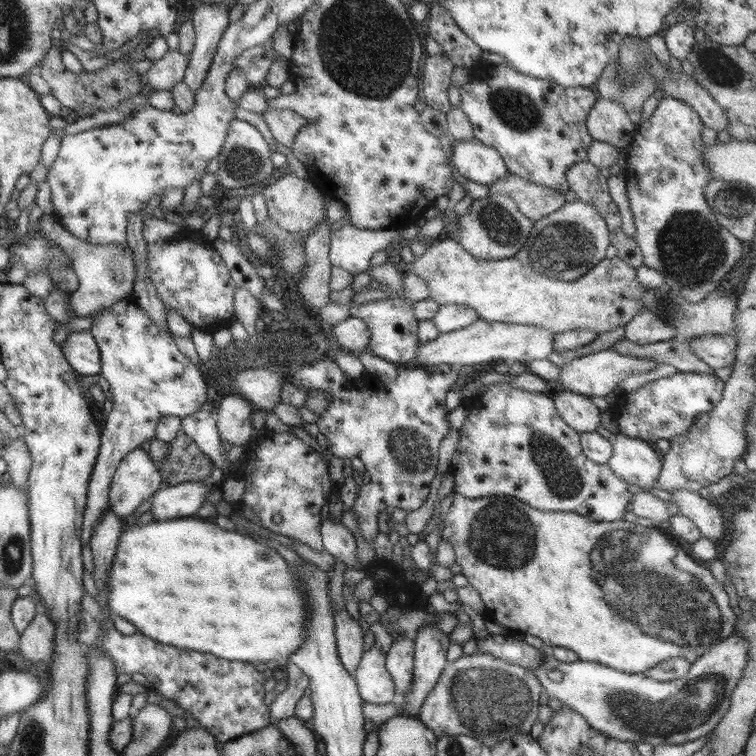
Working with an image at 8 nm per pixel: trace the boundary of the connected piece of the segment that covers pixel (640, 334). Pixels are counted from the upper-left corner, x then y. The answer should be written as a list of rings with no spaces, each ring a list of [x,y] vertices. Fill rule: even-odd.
[[[645,308],[624,328],[625,338],[642,346],[674,339],[676,331],[673,324],[654,316],[650,310],[645,310]]]

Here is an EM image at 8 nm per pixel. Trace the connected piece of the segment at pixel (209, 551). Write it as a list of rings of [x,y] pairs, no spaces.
[[[185,517],[171,520],[155,520],[147,524],[132,524],[122,531],[116,547],[116,554],[107,572],[107,605],[114,614],[134,624],[138,631],[161,644],[176,646],[178,649],[198,650],[208,652],[214,656],[222,656],[229,661],[268,662],[277,660],[279,664],[288,664],[288,656],[292,656],[296,646],[300,648],[305,639],[305,622],[307,621],[307,600],[303,588],[298,586],[287,560],[280,556],[273,548],[262,544],[260,540],[244,536],[238,531],[223,530],[216,523],[206,522],[199,517]]]

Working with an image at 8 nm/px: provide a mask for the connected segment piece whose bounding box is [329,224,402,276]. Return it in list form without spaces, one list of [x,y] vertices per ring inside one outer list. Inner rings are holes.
[[[351,224],[343,225],[339,230],[332,233],[329,259],[334,266],[344,268],[352,275],[368,271],[370,258],[379,250],[385,250],[386,246],[392,241],[401,241],[401,230],[399,229],[362,229],[356,228]]]

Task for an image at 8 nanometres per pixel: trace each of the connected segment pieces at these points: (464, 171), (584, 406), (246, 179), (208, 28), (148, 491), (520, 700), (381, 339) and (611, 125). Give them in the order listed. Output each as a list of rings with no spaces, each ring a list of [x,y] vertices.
[[[474,138],[452,139],[452,162],[456,170],[467,180],[490,186],[504,179],[510,172],[500,153]]]
[[[568,391],[552,393],[552,398],[560,418],[580,434],[595,432],[601,425],[601,411],[592,403],[590,397]]]
[[[235,118],[231,122],[224,146],[217,156],[220,164],[216,173],[218,183],[226,188],[242,188],[250,185],[258,187],[270,181],[275,168],[270,160],[272,152],[268,142],[256,127]]]
[[[198,4],[192,15],[195,48],[190,54],[183,81],[196,95],[207,77],[223,33],[230,23],[227,4]]]
[[[138,447],[117,466],[109,492],[109,510],[118,517],[134,515],[142,502],[149,500],[162,484],[162,472],[156,469],[147,447]]]
[[[473,653],[447,663],[418,717],[438,738],[445,734],[466,735],[492,747],[521,732],[530,734],[540,706],[548,702],[549,696],[534,669],[510,664],[490,654]]]
[[[404,296],[366,306],[354,304],[349,308],[349,313],[349,316],[360,318],[368,325],[371,339],[366,349],[372,354],[398,365],[411,362],[416,356],[420,344],[420,340],[418,340],[419,320],[414,314],[412,304]]]
[[[598,98],[588,113],[586,126],[594,141],[608,142],[625,150],[631,144],[638,124],[629,117],[619,102]]]

